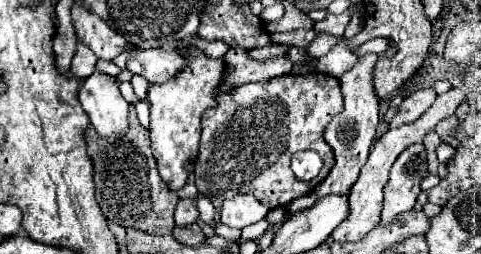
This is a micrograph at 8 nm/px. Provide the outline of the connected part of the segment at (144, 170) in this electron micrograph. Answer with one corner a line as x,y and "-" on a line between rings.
129,112
129,132
121,138
97,136
95,128
85,130
87,154
93,162
95,174
95,198
111,222
137,228
153,236
167,236
173,232
173,210
177,204
177,194
169,190
165,180
159,176
155,156
151,152
149,132
139,124
137,114

